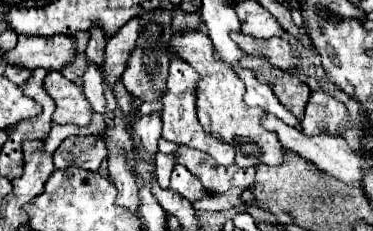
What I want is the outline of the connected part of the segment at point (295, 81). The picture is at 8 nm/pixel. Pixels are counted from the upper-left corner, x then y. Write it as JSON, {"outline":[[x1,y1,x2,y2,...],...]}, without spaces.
{"outline":[[244,56,240,58,240,66,250,68,256,74,256,78,260,78,260,82,268,84,274,90,276,98,282,102,282,106,286,106,298,120,304,118,310,88,300,78,292,76,290,72,276,70,276,66,272,66,266,58]]}

